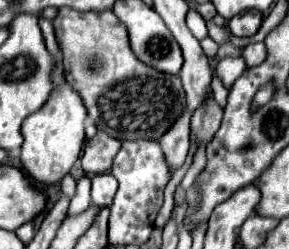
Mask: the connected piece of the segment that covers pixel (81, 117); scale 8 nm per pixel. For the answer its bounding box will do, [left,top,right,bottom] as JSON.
[21,64,87,186]

